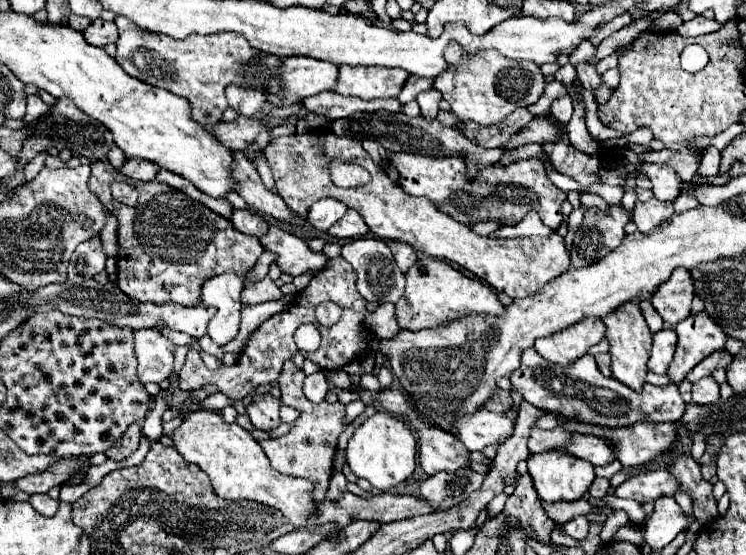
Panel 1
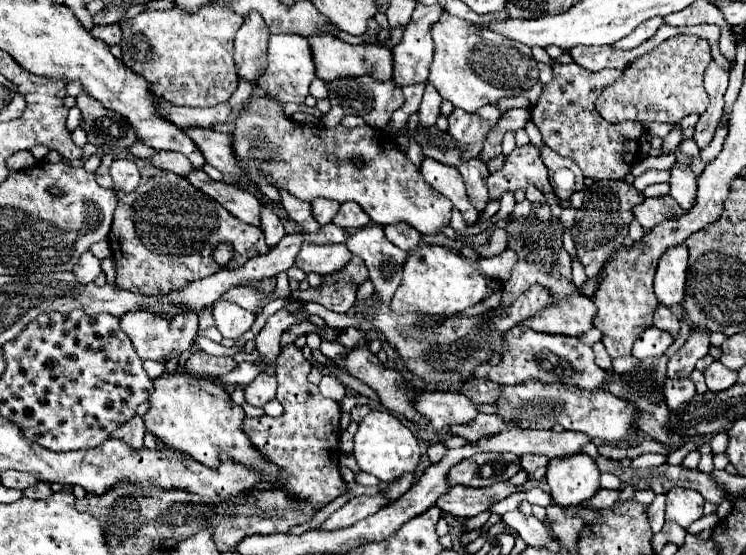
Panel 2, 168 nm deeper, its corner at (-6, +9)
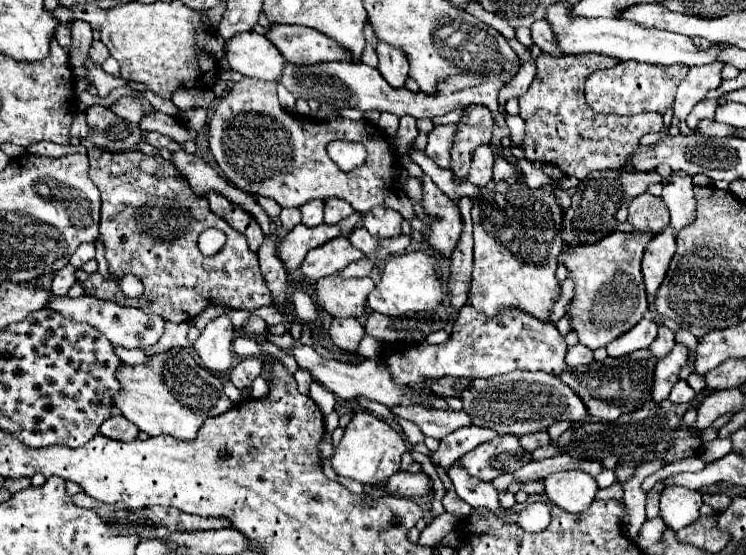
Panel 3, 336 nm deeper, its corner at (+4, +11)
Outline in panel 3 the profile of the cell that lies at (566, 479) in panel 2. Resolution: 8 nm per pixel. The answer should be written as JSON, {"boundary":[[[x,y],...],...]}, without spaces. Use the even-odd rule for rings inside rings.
{"boundary":[[[583,470],[555,472],[545,478],[545,492],[549,500],[575,514],[591,506],[597,490],[595,478]]]}

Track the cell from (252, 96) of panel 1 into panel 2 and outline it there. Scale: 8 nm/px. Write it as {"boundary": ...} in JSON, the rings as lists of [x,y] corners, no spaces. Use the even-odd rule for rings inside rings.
{"boundary":[[[251,14],[251,18],[245,18],[243,26],[235,36],[233,50],[233,60],[239,78],[257,84],[257,80],[265,74],[267,42],[269,34],[267,26],[263,26],[263,18],[259,18],[259,14]]]}

